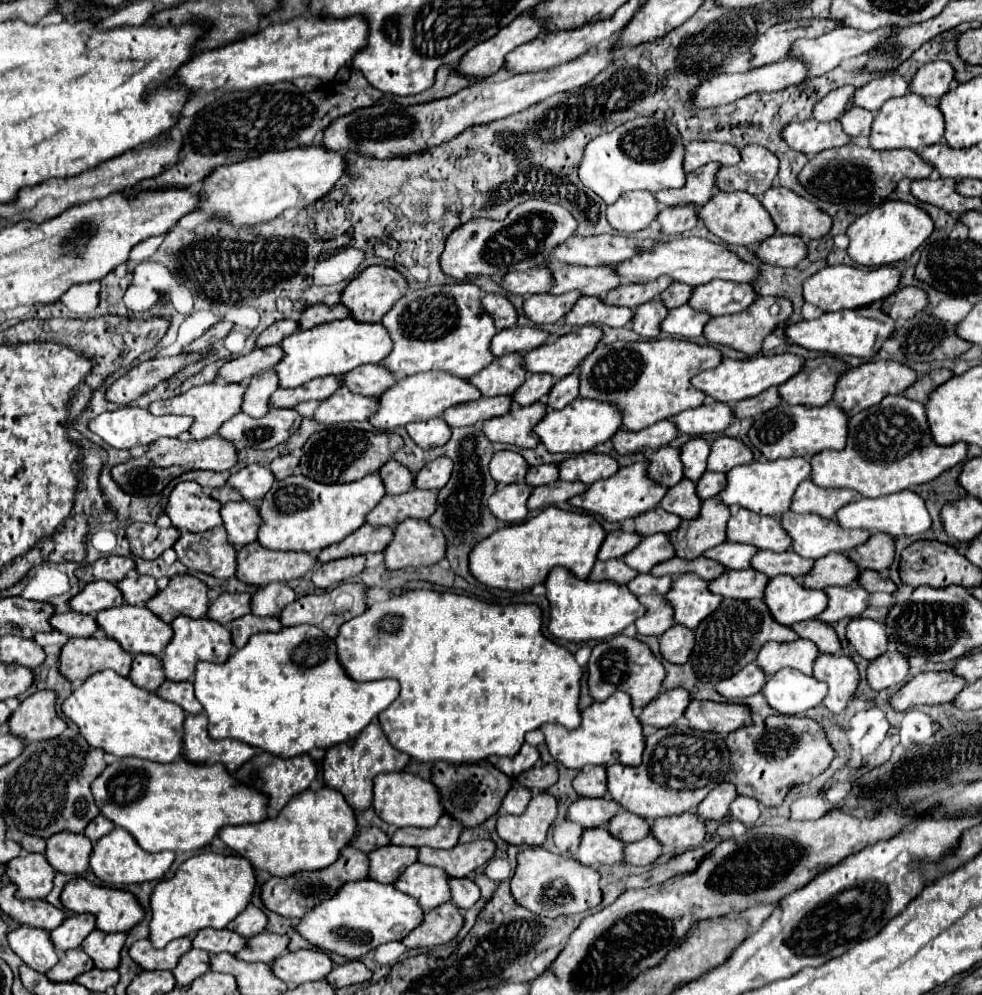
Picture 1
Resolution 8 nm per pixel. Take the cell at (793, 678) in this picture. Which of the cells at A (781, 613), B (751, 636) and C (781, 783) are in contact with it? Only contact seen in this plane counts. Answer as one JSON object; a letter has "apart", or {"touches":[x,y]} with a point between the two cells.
{"A":"apart","B":"apart","C":{"touches":[787,715]}}

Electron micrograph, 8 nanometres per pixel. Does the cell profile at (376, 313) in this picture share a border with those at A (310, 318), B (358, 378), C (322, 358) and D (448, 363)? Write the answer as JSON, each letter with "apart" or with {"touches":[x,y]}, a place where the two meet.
{"A":{"touches":[345,308]},"B":"apart","C":{"touches":[363,322]},"D":{"touches":[392,306]}}

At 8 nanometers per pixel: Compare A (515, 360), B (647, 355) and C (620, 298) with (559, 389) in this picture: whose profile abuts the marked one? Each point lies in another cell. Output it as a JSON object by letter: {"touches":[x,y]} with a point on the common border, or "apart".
{"A":"apart","B":{"touches":[578,383]},"C":"apart"}

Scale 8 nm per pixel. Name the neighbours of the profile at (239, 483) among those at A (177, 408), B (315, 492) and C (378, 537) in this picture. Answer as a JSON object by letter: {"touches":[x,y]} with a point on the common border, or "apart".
{"A":"apart","B":{"touches":[267,491]},"C":"apart"}

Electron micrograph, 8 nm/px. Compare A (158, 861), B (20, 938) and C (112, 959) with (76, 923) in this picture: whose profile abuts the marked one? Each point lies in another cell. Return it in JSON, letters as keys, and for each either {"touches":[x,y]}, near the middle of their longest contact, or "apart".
{"A":"apart","B":{"touches":[52,944]},"C":{"touches":[86,936]}}

